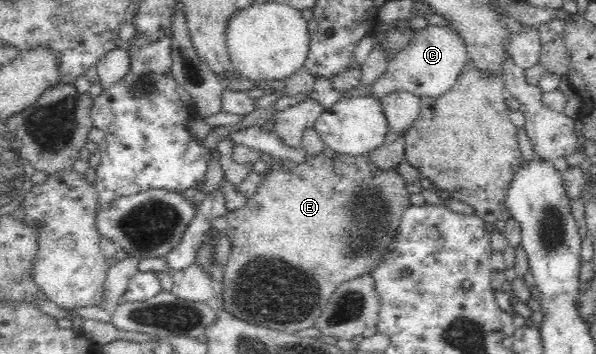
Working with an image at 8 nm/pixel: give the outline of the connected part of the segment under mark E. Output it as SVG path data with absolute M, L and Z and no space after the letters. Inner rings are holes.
M322 151L313 156L307 155L302 163L283 159L282 163L268 162L268 167L270 167L268 173L262 175L263 178L256 193L247 199L244 207L225 215L226 220L228 220L226 231L228 231L227 237L230 242L230 255L221 283L221 301L223 309L242 321L266 329L296 333L296 331L313 327L316 317L322 313L322 309L328 303L331 295L338 289L338 286L350 281L350 279L362 277L366 273L373 273L376 265L382 261L382 257L388 253L392 241L397 237L402 213L411 205L410 193L406 188L406 179L398 174L394 168L382 169L376 166L370 160L370 153L352 157L344 154L332 155L327 151Z

